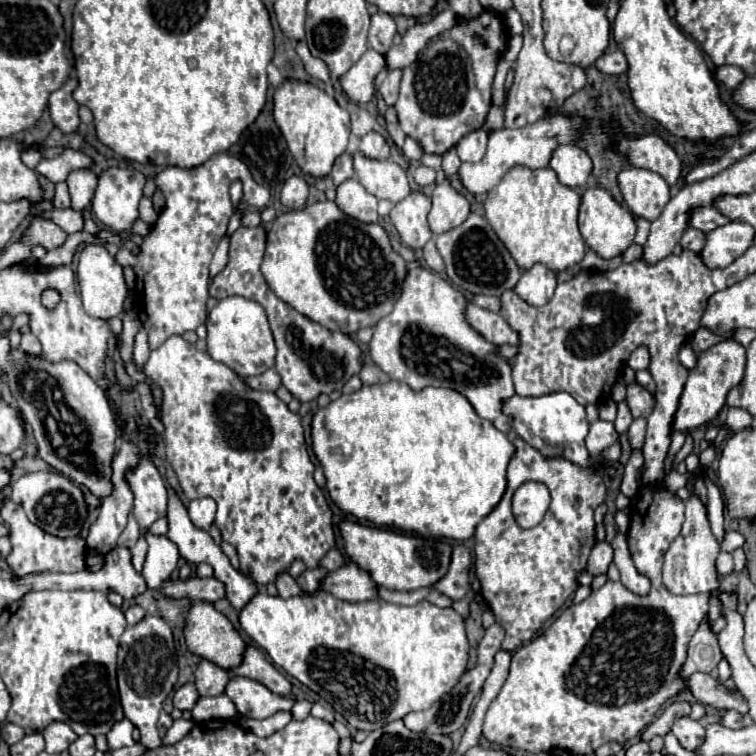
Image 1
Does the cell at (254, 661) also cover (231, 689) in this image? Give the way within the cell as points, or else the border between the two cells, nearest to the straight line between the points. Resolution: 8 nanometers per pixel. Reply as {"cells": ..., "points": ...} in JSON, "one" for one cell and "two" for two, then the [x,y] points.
{"cells":"two","points":[[231,675],[245,676],[246,678],[257,680],[274,694],[278,694],[278,696],[291,696]]}

